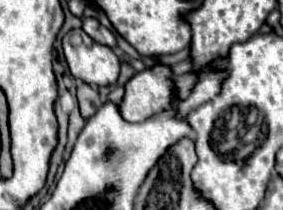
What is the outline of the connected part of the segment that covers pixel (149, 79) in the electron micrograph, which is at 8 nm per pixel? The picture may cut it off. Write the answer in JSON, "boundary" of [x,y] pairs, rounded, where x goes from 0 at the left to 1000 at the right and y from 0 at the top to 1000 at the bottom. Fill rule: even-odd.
{"boundary":[[[576,305],[477,352],[442,400],[442,467],[420,495],[435,562],[456,581],[505,581],[527,552],[597,514],[611,419],[618,400],[604,381],[604,333]]]}

